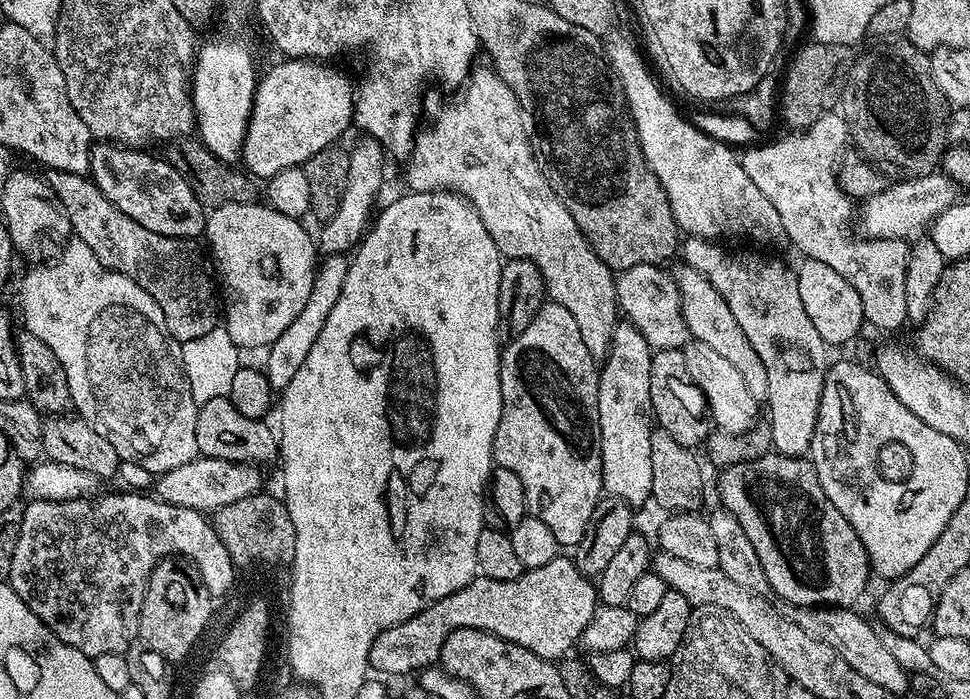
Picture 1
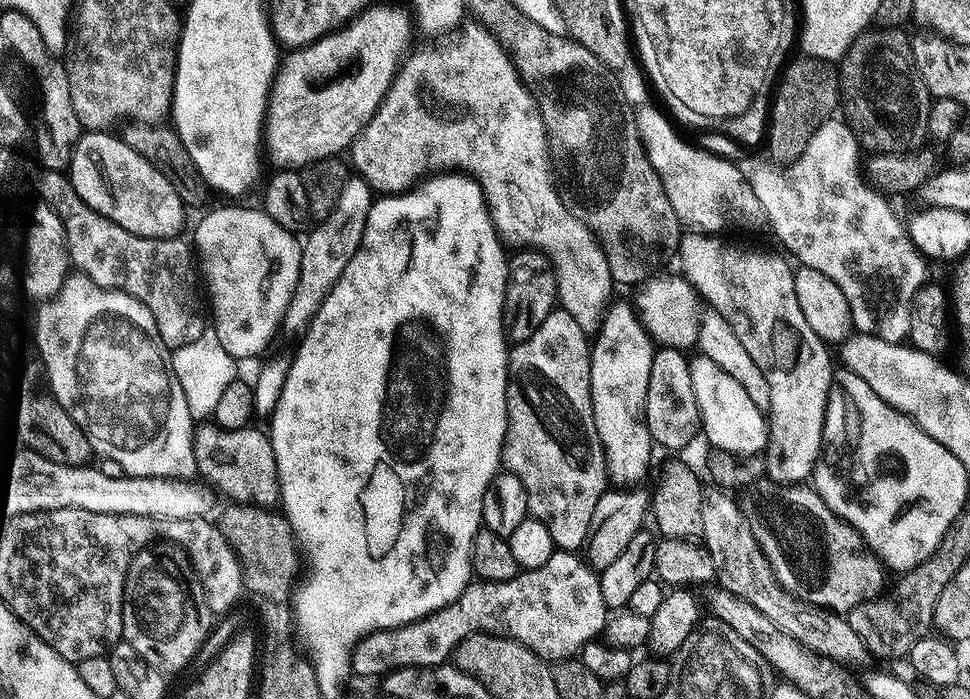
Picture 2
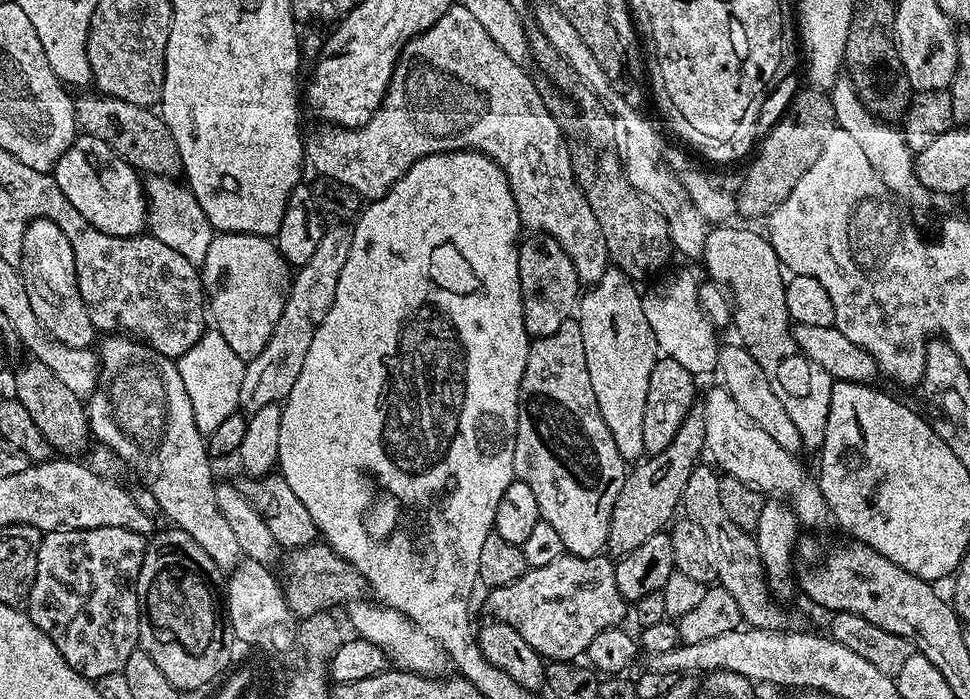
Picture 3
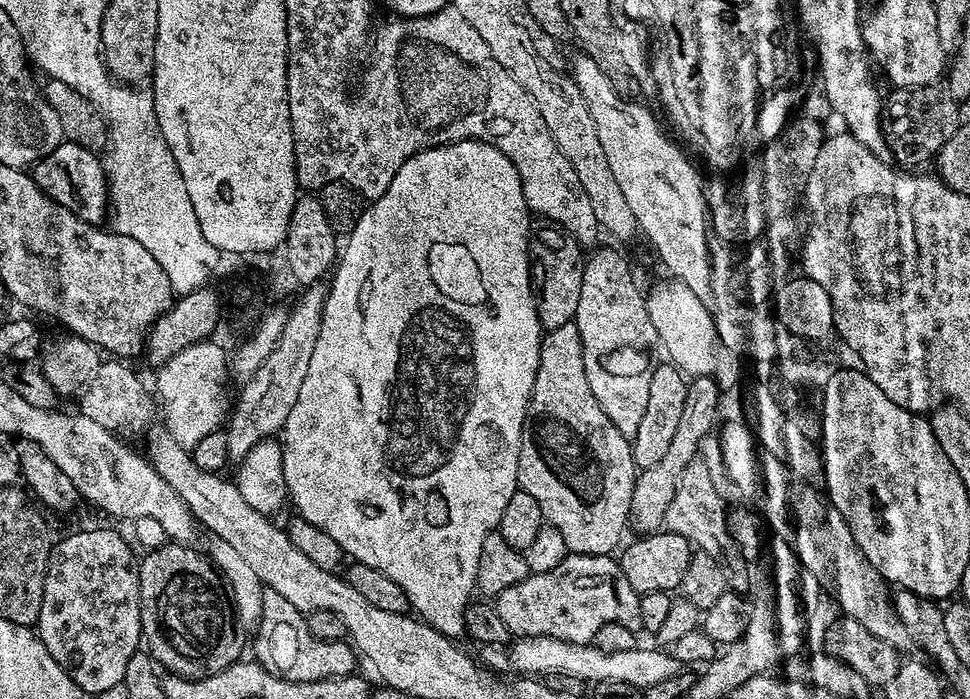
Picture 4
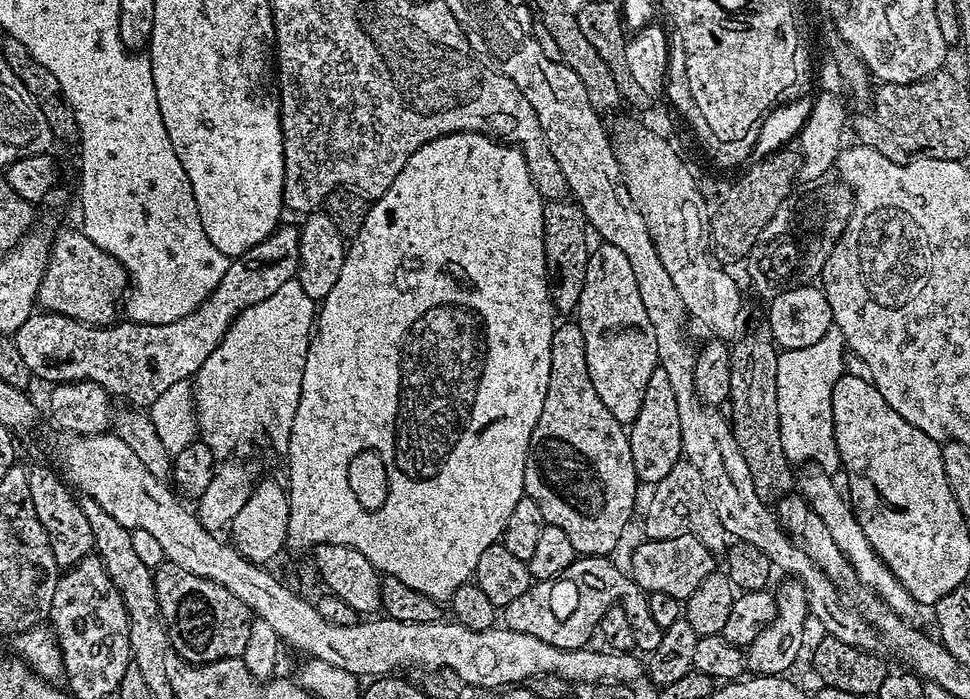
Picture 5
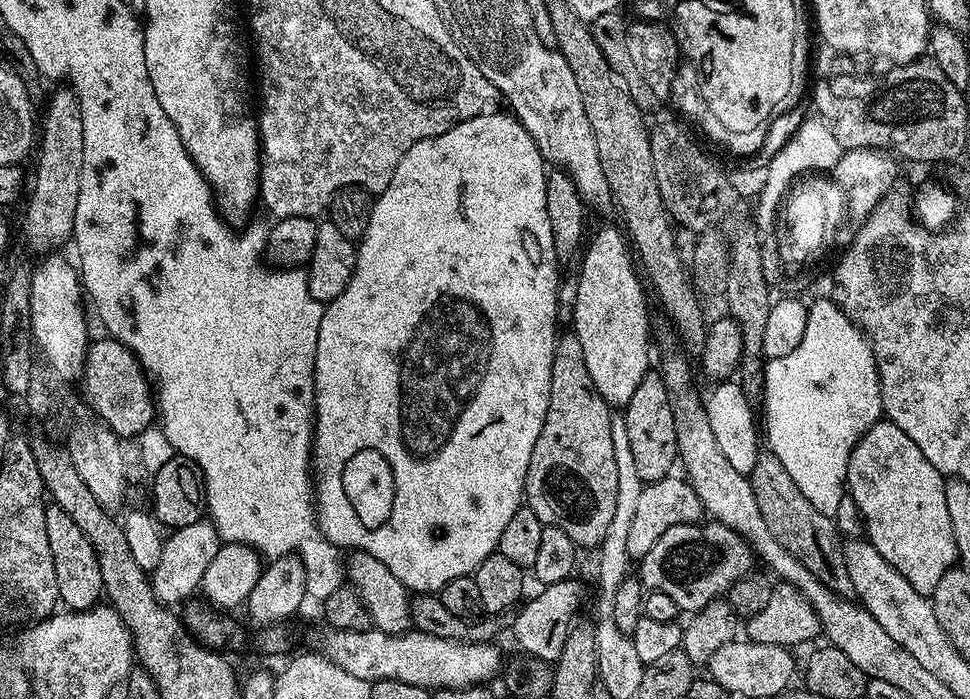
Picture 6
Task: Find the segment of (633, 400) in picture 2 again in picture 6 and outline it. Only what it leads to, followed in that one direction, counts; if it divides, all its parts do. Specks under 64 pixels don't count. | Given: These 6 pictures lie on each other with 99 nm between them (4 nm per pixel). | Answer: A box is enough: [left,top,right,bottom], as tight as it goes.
[570,228,650,410]

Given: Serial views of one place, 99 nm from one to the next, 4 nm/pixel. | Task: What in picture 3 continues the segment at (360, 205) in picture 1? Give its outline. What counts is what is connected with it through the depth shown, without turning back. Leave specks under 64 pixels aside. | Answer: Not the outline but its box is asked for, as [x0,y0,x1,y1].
[239,222,352,414]

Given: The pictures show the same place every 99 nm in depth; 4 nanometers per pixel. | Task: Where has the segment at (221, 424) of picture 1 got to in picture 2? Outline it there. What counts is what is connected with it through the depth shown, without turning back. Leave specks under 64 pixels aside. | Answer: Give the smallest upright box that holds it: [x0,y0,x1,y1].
[195,423,281,509]

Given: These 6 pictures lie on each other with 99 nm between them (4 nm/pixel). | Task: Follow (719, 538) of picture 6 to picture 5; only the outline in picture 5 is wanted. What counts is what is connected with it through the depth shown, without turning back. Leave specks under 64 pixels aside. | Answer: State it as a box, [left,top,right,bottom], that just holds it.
[630,534,717,602]

